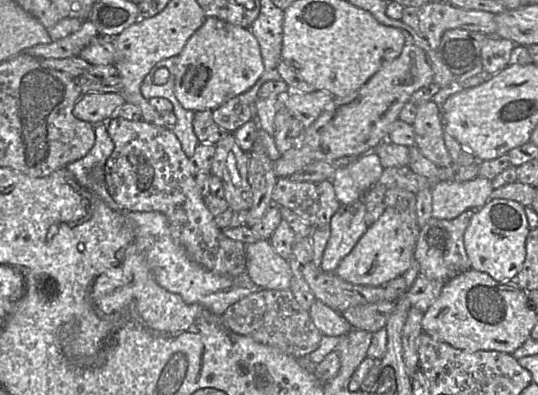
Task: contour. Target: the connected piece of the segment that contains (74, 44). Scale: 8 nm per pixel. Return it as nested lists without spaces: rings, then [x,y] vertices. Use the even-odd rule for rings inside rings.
[[[85,20],[76,32],[47,44],[33,46],[24,52],[37,59],[64,59],[79,56],[81,51],[98,35],[95,25]]]

